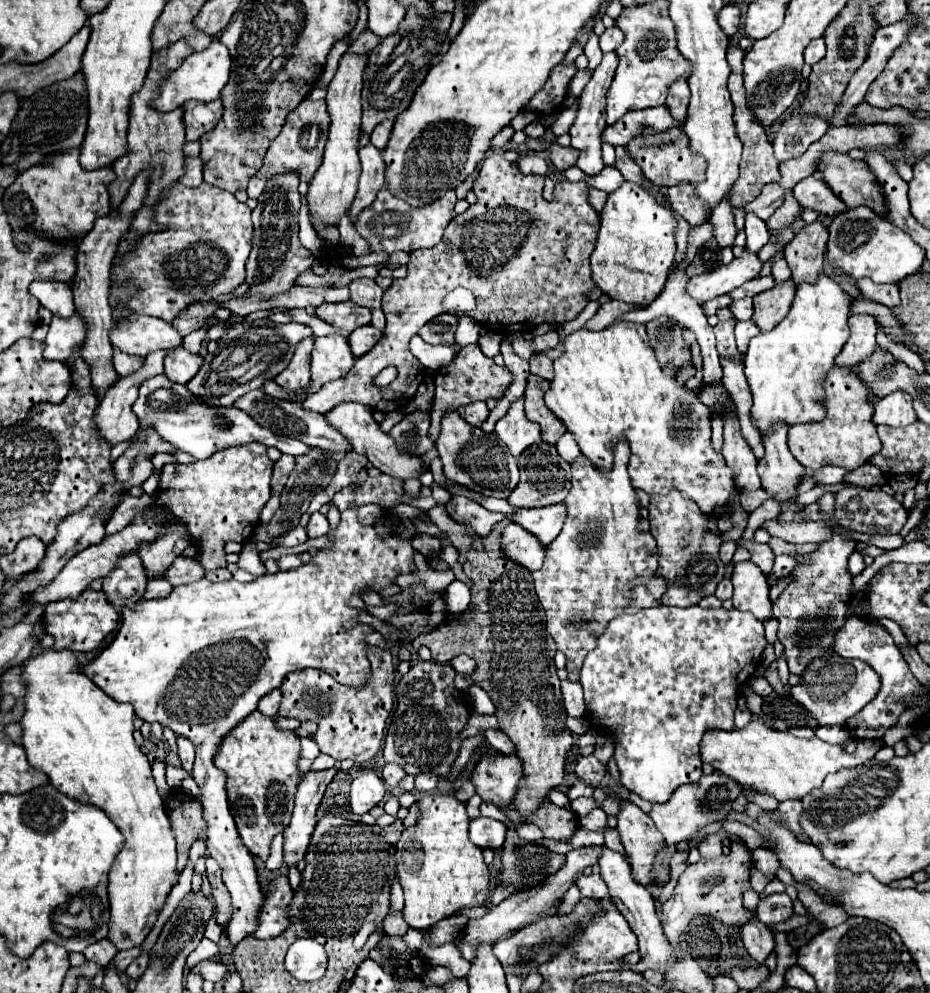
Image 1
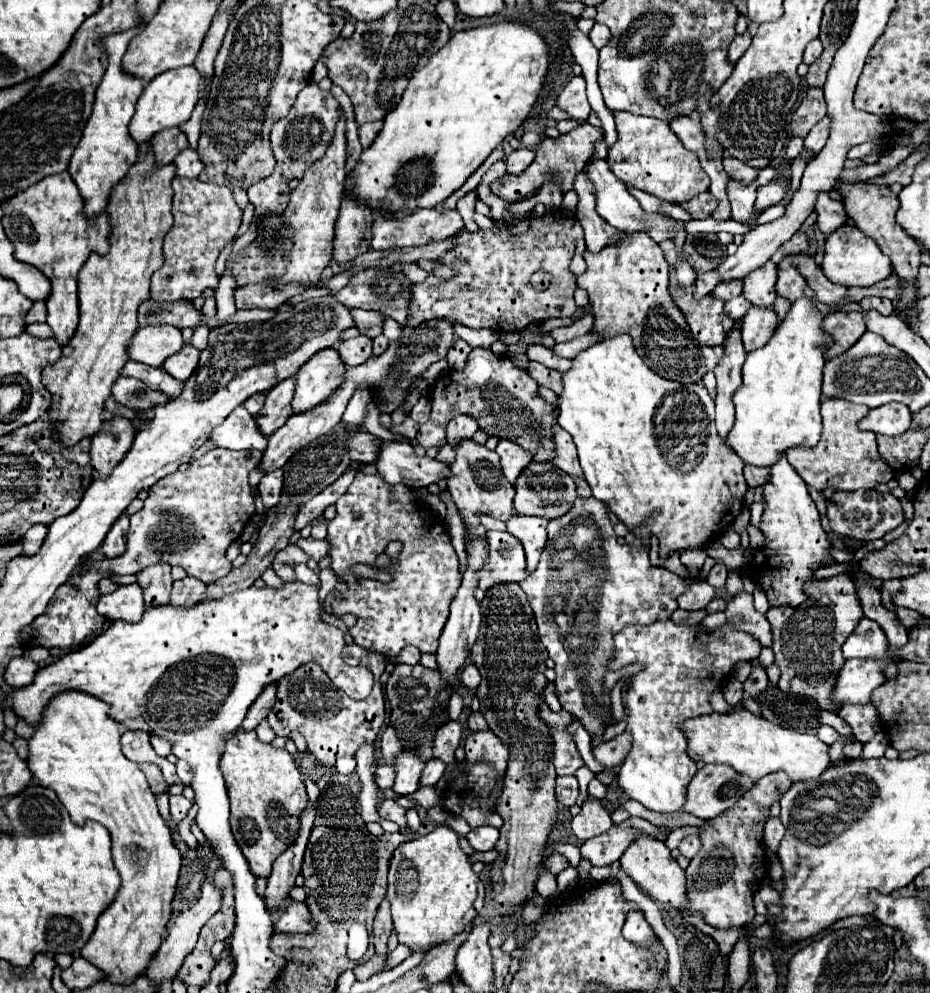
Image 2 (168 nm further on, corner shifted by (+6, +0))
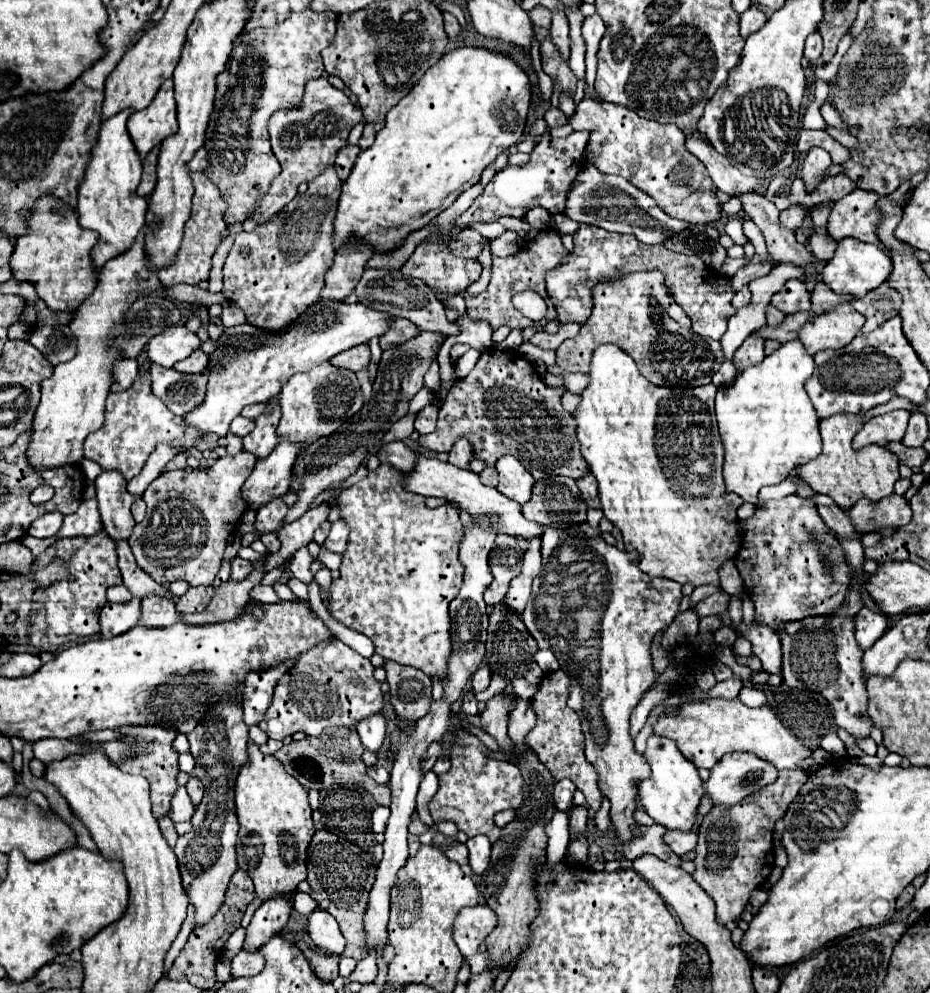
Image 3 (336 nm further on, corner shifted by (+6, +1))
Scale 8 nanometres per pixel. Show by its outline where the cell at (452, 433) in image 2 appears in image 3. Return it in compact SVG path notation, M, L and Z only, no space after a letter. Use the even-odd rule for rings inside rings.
M462 438L462 440L458 440L454 444L452 452L448 454L448 462L458 466L458 468L468 468L470 460L472 460L472 446L470 446L470 442L466 438Z

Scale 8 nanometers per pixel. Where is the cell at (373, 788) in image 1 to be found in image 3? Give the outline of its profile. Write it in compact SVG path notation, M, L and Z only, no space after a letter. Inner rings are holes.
M378 806L372 810L371 822L373 832L384 832L386 822L388 822L388 816L390 816L390 810L384 808L384 806Z

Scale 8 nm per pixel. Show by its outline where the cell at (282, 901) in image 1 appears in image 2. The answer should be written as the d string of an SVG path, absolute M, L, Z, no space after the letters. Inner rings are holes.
M294 899L286 901L286 907L280 909L280 917L274 923L274 933L308 933L314 925L310 923L310 913L304 903Z

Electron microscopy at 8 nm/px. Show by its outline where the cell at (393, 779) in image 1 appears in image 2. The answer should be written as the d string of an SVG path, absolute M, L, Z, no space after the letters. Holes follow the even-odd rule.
M384 763L376 767L374 781L376 781L376 785L378 785L380 789L390 789L394 777L396 777L396 775L394 775L394 769L392 769L392 767L388 767L388 765L384 765Z

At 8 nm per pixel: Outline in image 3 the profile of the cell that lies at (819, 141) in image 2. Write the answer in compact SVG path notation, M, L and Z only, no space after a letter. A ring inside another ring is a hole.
M810 148L810 152L804 158L802 164L802 180L806 186L806 192L812 192L816 186L816 176L820 176L820 172L826 172L826 168L832 164L830 154L822 148Z

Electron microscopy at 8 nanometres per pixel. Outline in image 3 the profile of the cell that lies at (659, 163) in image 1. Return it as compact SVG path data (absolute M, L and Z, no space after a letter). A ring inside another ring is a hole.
M584 98L576 106L576 114L568 124L574 130L590 132L586 156L596 168L600 168L600 172L624 176L636 188L648 192L648 196L652 196L668 216L692 224L710 224L720 218L722 206L716 198L716 186L704 170L704 164L686 150L686 136L676 128L676 124L644 120L624 106L594 98Z

